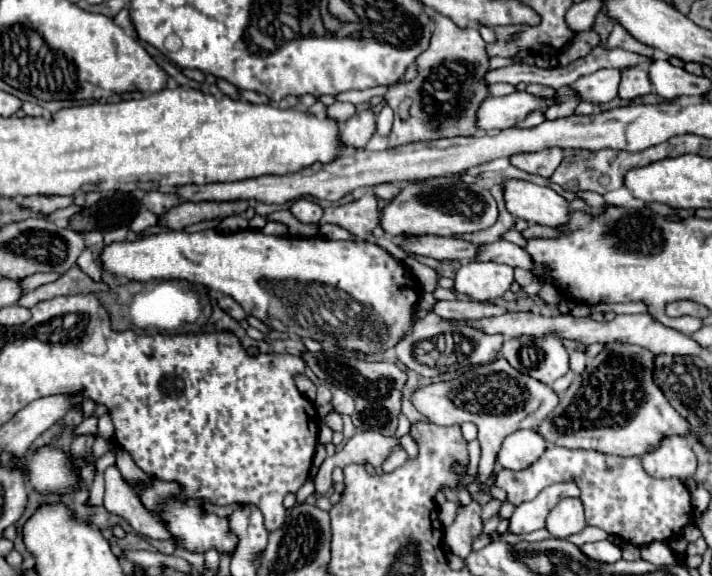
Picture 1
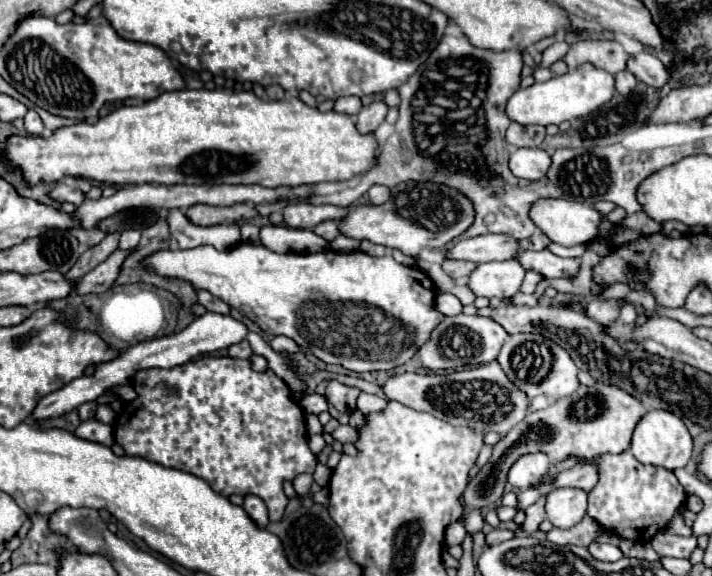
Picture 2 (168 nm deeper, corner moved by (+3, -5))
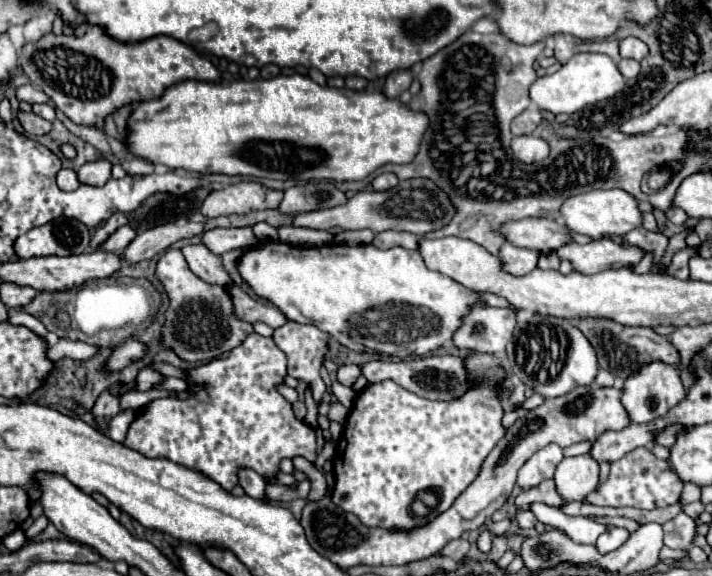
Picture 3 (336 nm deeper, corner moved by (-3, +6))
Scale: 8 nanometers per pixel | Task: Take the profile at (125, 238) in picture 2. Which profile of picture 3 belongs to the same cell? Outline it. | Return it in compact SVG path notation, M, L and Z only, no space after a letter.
M129 225L119 227L107 241L103 241L103 245L99 249L103 251L111 251L111 253L123 253L123 249L135 239L135 229L131 229Z

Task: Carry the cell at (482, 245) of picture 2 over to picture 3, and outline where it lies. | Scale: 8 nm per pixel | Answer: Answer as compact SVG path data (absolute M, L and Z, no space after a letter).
M543 217L505 223L501 233L509 243L537 253L551 253L559 249L559 245L571 243L571 231L565 225Z

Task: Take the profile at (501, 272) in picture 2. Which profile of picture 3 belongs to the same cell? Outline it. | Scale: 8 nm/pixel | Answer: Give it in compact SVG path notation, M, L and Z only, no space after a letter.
M509 241L503 243L499 257L503 261L505 271L509 271L511 275L527 275L537 267L537 261L539 261L539 253L531 249L519 249Z

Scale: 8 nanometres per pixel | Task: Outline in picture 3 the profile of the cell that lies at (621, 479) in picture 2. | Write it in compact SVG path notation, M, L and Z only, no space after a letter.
M639 447L639 449L633 449L631 453L623 455L619 461L613 461L607 481L603 485L599 485L591 493L591 497L585 497L583 503L605 505L605 507L655 509L655 507L667 507L667 505L677 503L681 489L683 489L683 483L669 469L669 463L653 457L653 453L647 447Z

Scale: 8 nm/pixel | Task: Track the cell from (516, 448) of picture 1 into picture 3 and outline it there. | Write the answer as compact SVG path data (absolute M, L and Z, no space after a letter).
M555 443L545 445L537 453L533 453L527 459L527 463L519 469L517 485L521 489L531 489L531 487L537 487L545 479L553 479L555 469L561 459L563 459L563 449L559 445Z

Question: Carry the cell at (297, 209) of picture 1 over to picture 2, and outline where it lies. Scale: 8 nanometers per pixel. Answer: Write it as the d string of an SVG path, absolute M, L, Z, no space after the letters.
M289 202L283 210L283 220L291 228L313 230L325 220L339 220L347 214L345 208L337 206L311 206L309 202Z

